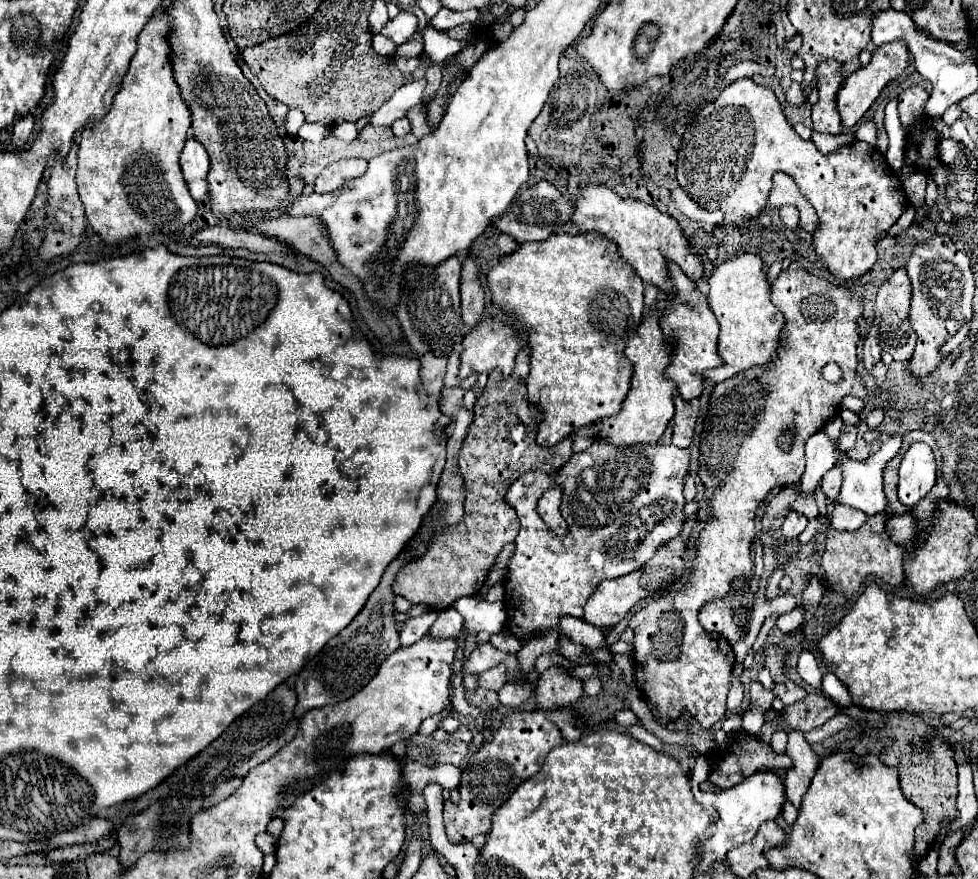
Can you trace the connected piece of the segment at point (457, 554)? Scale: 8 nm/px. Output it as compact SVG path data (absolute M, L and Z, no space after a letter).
M489 375L485 389L475 401L475 421L463 441L459 453L459 471L465 479L465 519L457 527L445 531L425 557L411 561L401 571L401 577L393 583L395 595L409 599L411 603L429 605L429 609L443 611L451 607L459 597L477 595L485 585L491 565L499 551L515 541L519 533L519 519L513 507L505 501L509 485L527 471L555 471L571 457L571 439L561 441L555 447L535 445L535 421L537 409L527 401L525 383L513 377Z

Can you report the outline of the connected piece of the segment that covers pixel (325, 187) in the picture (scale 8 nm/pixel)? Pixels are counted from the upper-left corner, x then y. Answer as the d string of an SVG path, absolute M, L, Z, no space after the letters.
M341 159L333 165L329 165L317 179L315 179L315 191L333 191L343 185L349 177L359 177L367 171L367 161L365 159Z

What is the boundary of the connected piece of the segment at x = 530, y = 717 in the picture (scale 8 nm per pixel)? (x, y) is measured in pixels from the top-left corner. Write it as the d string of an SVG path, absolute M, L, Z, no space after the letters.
M565 709L555 711L515 711L509 713L493 739L483 743L471 755L467 767L461 771L459 801L445 801L445 827L451 843L467 843L479 833L487 833L493 813L511 797L511 793L529 777L537 775L545 763L547 753L563 743L581 737L575 729L575 717Z

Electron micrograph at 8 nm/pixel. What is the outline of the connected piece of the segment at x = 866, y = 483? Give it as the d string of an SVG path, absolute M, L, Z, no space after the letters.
M835 415L835 417L829 419L829 421L823 425L823 429L821 429L821 431L825 431L825 433L831 437L831 441L835 443L835 465L841 469L841 475L843 475L843 483L839 497L837 497L837 503L847 505L847 507L861 509L861 511L867 513L867 515L879 513L879 509L885 507L885 495L883 495L881 473L883 473L887 461L897 455L897 451L899 451L899 447L901 447L901 437L891 437L889 441L885 441L885 443L881 445L881 449L877 451L877 455L869 457L867 461L855 461L855 459L849 459L849 457L845 455L845 451L841 451L841 447L839 447L839 435L841 435L841 431L843 431L843 425L845 425L843 419L841 419L839 415Z

